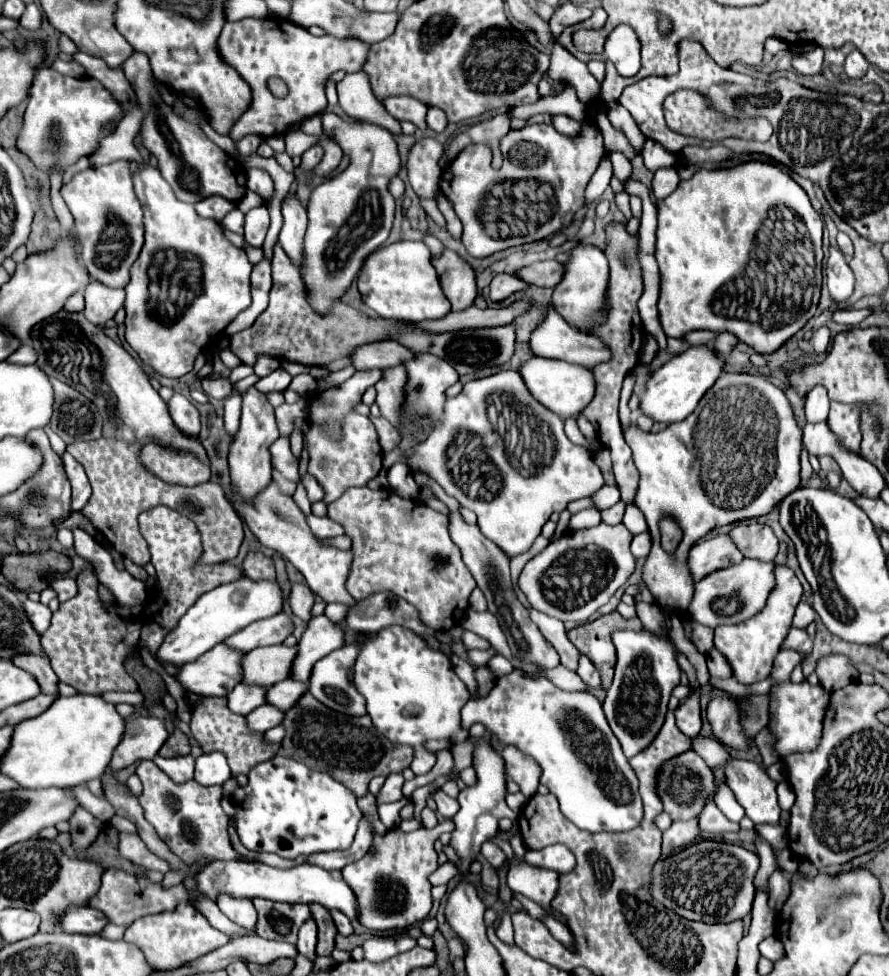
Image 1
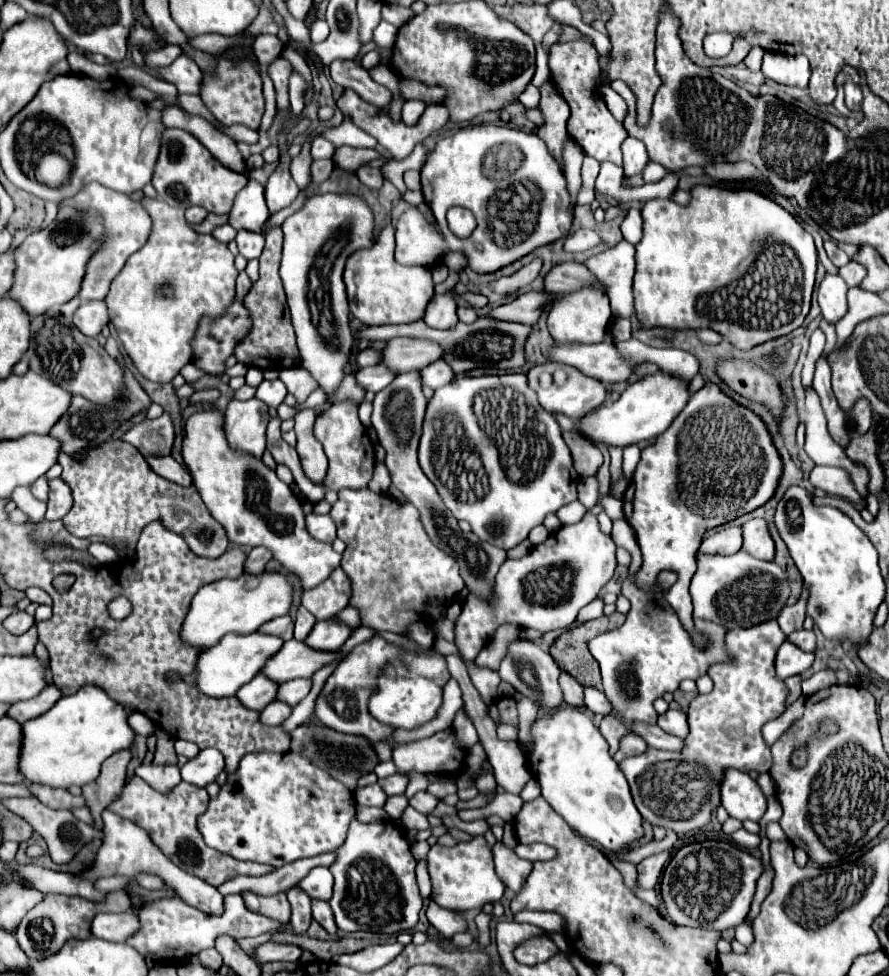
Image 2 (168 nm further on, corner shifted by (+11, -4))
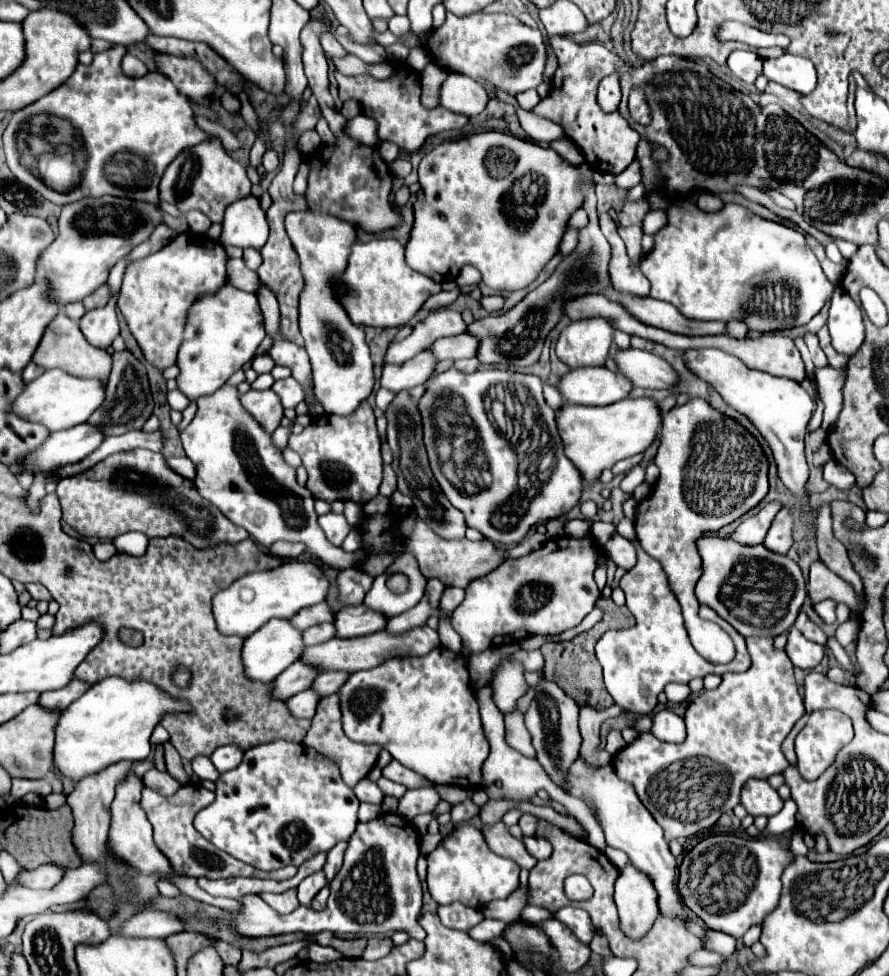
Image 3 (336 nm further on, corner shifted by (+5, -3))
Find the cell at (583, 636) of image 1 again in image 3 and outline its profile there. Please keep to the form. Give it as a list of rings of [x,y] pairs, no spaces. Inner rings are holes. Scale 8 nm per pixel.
[[[598,598],[596,602],[598,606],[606,606],[606,616],[588,632],[578,634],[576,638],[568,640],[568,642],[558,642],[558,644],[544,644],[540,648],[542,656],[544,656],[544,680],[552,680],[556,682],[572,700],[576,700],[576,704],[584,706],[590,704],[596,710],[608,708],[614,704],[614,700],[610,700],[610,694],[606,692],[604,684],[602,684],[602,666],[598,664],[596,656],[594,656],[594,646],[596,642],[602,638],[604,632],[608,632],[610,628],[630,628],[634,626],[634,616],[630,616],[630,610],[626,606],[616,606],[610,598]]]

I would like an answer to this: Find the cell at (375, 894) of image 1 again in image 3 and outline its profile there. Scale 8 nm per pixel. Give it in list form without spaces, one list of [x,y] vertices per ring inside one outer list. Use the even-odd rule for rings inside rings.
[[[382,814],[374,820],[368,822],[358,822],[356,832],[350,838],[346,856],[344,856],[344,866],[342,870],[334,876],[334,880],[328,884],[330,886],[330,898],[324,910],[316,912],[312,908],[298,906],[292,914],[278,914],[270,906],[264,904],[260,896],[244,896],[240,898],[242,902],[242,912],[232,914],[236,920],[238,934],[248,936],[248,938],[258,938],[258,936],[276,936],[276,934],[286,934],[286,932],[304,932],[304,934],[318,934],[322,930],[334,932],[334,934],[392,934],[396,930],[406,932],[412,938],[422,940],[422,928],[418,926],[418,916],[422,910],[422,882],[416,874],[416,860],[418,860],[418,844],[416,844],[416,830],[406,818],[398,814]]]

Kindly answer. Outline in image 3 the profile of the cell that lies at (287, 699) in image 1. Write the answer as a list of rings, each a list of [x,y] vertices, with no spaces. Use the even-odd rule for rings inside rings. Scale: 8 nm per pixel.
[[[342,670],[340,672],[324,672],[318,676],[318,680],[314,680],[312,688],[316,692],[322,692],[322,696],[328,696],[328,694],[338,692],[344,686],[344,682],[348,680],[348,676],[350,676],[350,672],[342,672]]]

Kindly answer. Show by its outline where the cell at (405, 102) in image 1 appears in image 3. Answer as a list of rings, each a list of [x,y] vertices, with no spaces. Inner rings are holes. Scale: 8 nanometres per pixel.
[[[324,32],[324,34],[320,36],[320,44],[322,44],[324,52],[328,52],[328,54],[332,54],[332,56],[346,56],[346,54],[348,54],[348,52],[340,46],[340,42],[338,42],[330,32]]]

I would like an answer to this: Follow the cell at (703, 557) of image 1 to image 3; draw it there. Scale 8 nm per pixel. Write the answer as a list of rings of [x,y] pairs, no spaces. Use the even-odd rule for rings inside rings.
[[[768,502],[758,514],[748,516],[732,534],[730,538],[738,540],[740,544],[762,544],[766,538],[766,532],[774,520],[774,516],[778,514],[778,510],[782,508],[782,502]]]

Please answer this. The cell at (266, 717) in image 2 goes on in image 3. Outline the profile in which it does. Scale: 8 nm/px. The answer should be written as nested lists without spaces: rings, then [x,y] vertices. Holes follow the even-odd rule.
[[[310,688],[310,690],[304,690],[304,692],[296,694],[296,696],[292,696],[286,702],[288,702],[288,708],[290,708],[290,712],[294,716],[298,716],[298,718],[312,718],[316,714],[320,698],[322,696]]]

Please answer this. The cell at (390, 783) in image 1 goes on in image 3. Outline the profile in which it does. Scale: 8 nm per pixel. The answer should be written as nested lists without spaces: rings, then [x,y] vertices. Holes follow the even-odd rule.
[[[366,778],[366,780],[360,780],[360,782],[354,786],[354,794],[356,794],[356,798],[358,798],[360,802],[372,802],[372,804],[380,804],[382,798],[384,798],[382,790],[380,790],[374,782],[370,782],[368,778]]]

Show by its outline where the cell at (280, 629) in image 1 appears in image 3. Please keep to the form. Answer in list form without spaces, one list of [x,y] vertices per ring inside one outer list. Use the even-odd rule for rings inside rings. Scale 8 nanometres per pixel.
[[[322,602],[322,604],[316,604],[316,606],[310,606],[310,608],[304,608],[302,612],[298,612],[290,622],[296,626],[296,628],[310,628],[310,626],[316,626],[316,624],[322,624],[322,622],[334,622],[334,610]]]

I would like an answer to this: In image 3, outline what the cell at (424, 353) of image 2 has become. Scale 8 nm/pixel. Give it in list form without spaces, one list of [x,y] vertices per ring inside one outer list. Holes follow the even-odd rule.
[[[458,334],[458,336],[450,336],[450,338],[442,338],[436,340],[432,344],[432,352],[434,356],[438,356],[438,360],[460,360],[460,358],[474,358],[478,354],[478,346],[480,340],[474,334]]]

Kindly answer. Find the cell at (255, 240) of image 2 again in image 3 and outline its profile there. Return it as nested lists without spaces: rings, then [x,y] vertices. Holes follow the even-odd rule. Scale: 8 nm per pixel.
[[[244,250],[242,260],[244,260],[244,264],[246,264],[250,270],[258,270],[258,266],[262,264],[260,250]]]

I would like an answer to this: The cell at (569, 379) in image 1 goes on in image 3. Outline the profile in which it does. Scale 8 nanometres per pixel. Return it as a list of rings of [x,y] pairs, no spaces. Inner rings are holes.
[[[600,368],[570,370],[558,384],[564,400],[582,406],[608,406],[628,398],[634,384],[620,372]]]

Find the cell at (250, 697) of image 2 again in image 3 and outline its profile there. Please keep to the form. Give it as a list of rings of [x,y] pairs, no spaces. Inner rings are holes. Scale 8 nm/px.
[[[302,660],[294,662],[290,668],[286,668],[274,682],[274,698],[278,700],[288,700],[290,696],[310,688],[310,684],[316,680],[316,676],[322,674],[322,670],[314,668],[312,664],[306,664]]]

